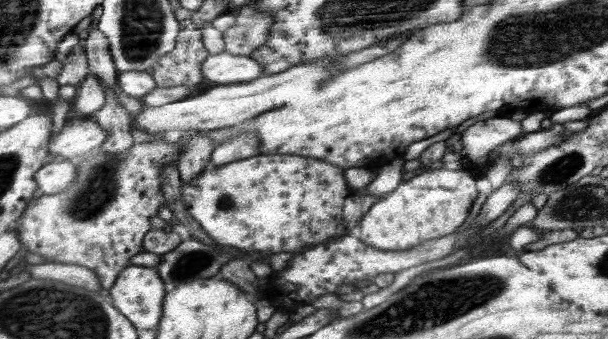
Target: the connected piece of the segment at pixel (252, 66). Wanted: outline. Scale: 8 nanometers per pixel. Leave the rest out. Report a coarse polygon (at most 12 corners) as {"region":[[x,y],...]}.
{"region":[[209,55],[202,75],[217,84],[249,82],[262,64],[248,56]]}

